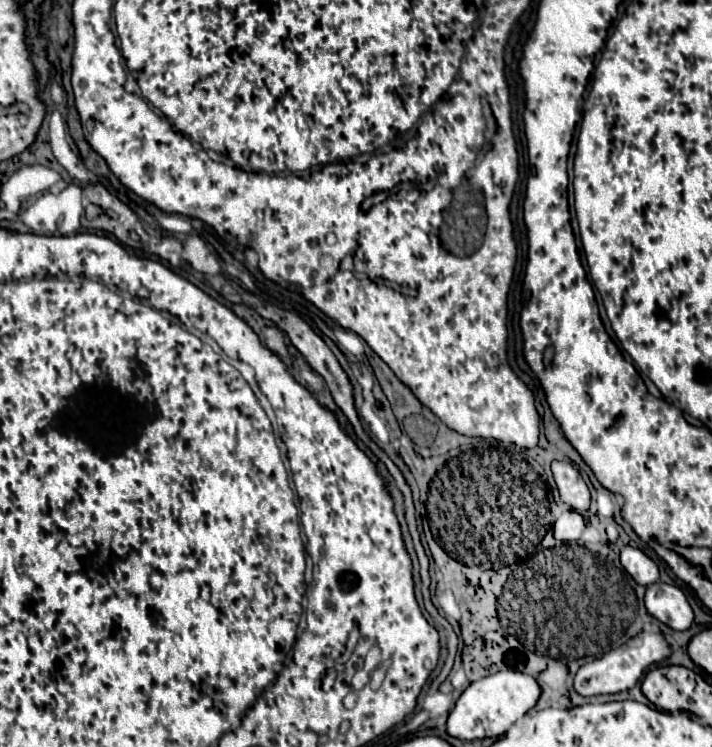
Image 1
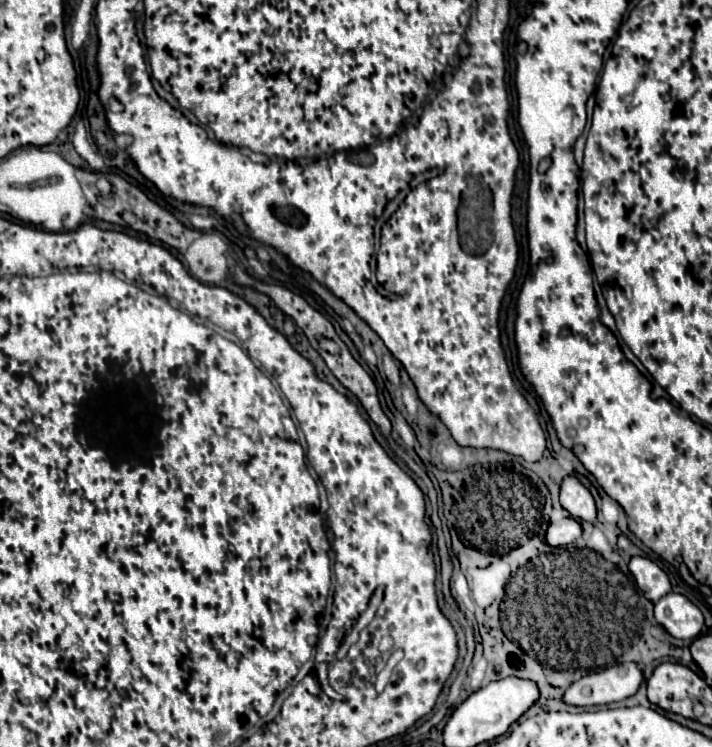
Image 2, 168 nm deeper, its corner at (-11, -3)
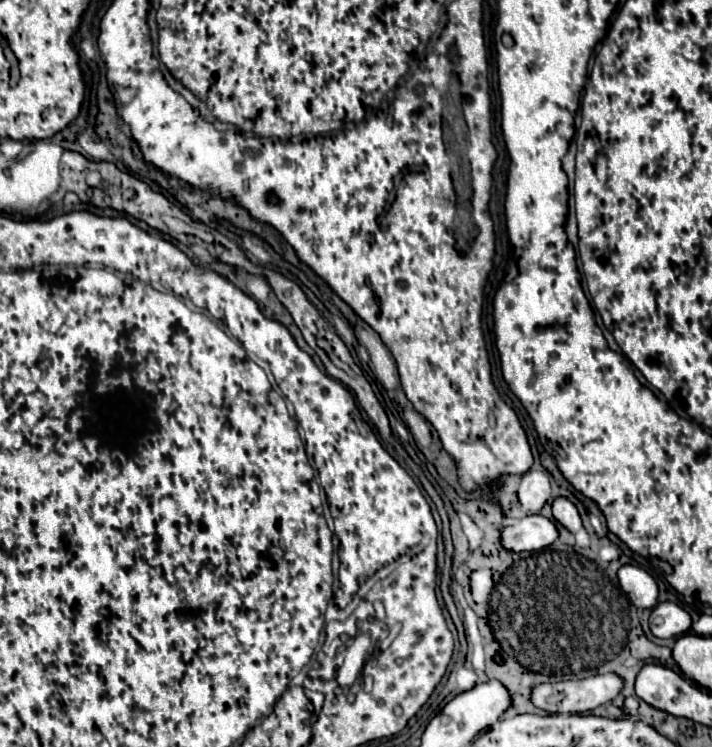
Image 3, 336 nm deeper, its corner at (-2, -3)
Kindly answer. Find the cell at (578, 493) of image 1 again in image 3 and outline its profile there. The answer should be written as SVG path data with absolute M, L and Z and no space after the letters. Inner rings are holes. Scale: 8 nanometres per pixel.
M557 498L553 502L553 516L555 520L565 526L569 532L577 532L581 528L581 518L579 518L579 512L577 508L567 500L567 498Z

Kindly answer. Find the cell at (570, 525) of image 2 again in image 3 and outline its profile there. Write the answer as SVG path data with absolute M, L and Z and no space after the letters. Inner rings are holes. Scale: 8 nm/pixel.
M525 516L517 524L501 528L501 546L509 552L529 552L551 546L557 540L557 528L545 516Z

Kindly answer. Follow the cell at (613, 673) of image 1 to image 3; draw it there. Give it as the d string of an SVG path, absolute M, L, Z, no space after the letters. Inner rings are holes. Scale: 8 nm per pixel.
M597 674L583 680L539 684L531 690L531 702L549 714L581 714L611 702L621 688L623 680L619 676Z

